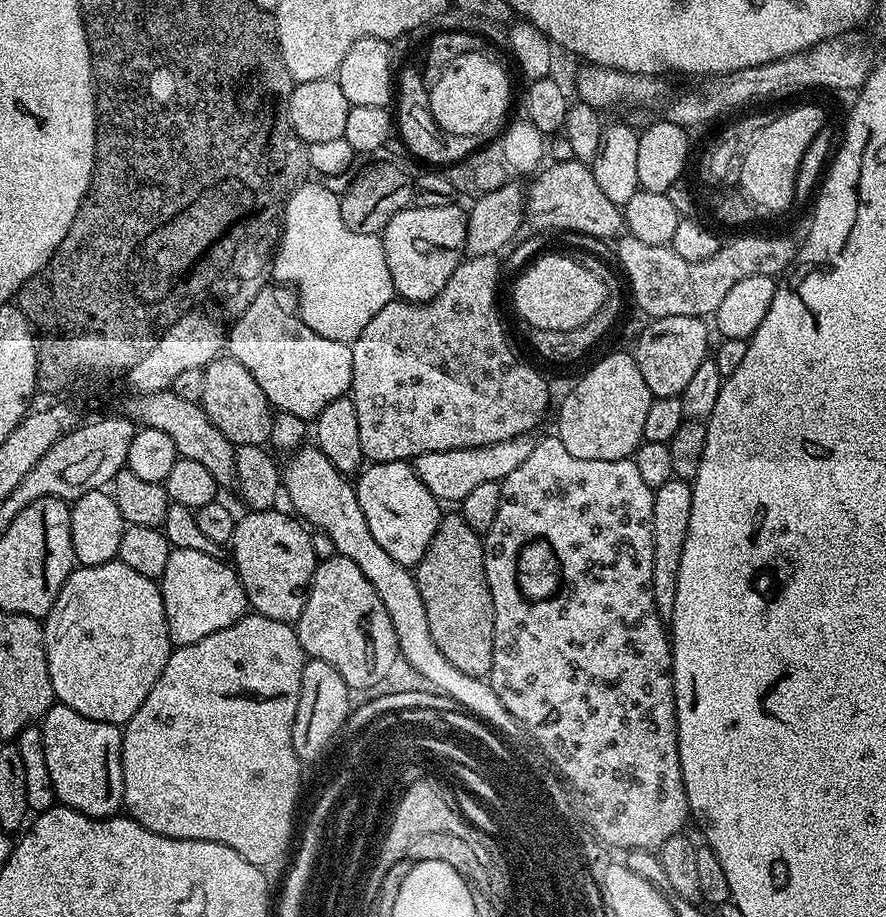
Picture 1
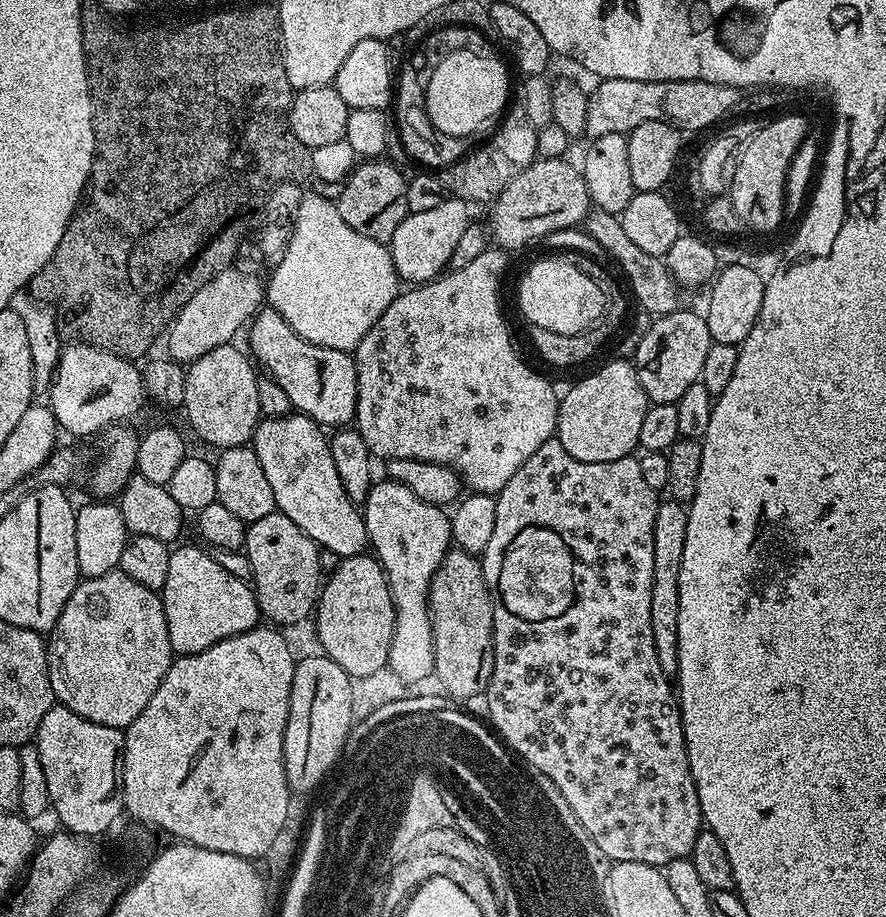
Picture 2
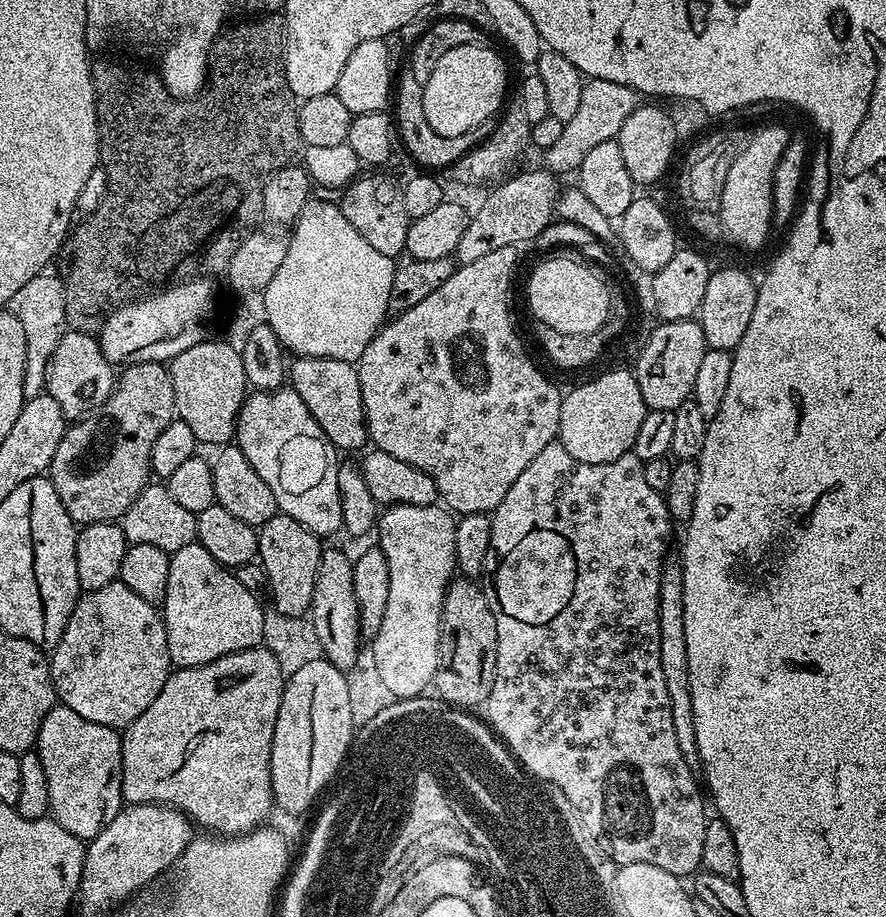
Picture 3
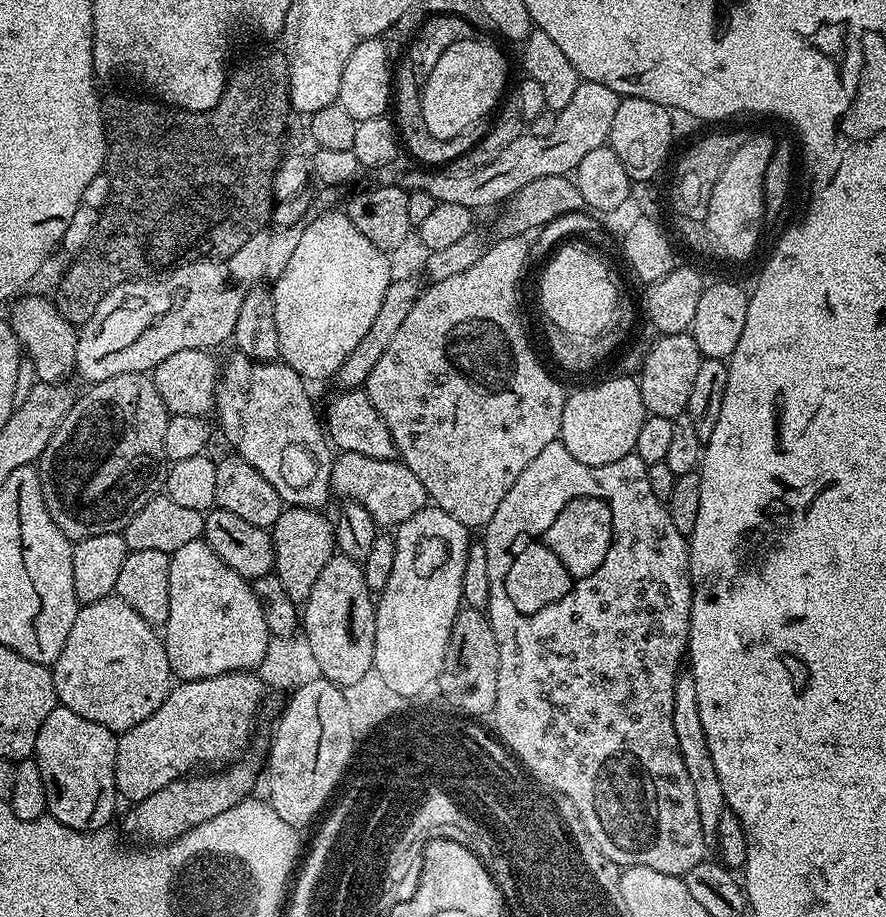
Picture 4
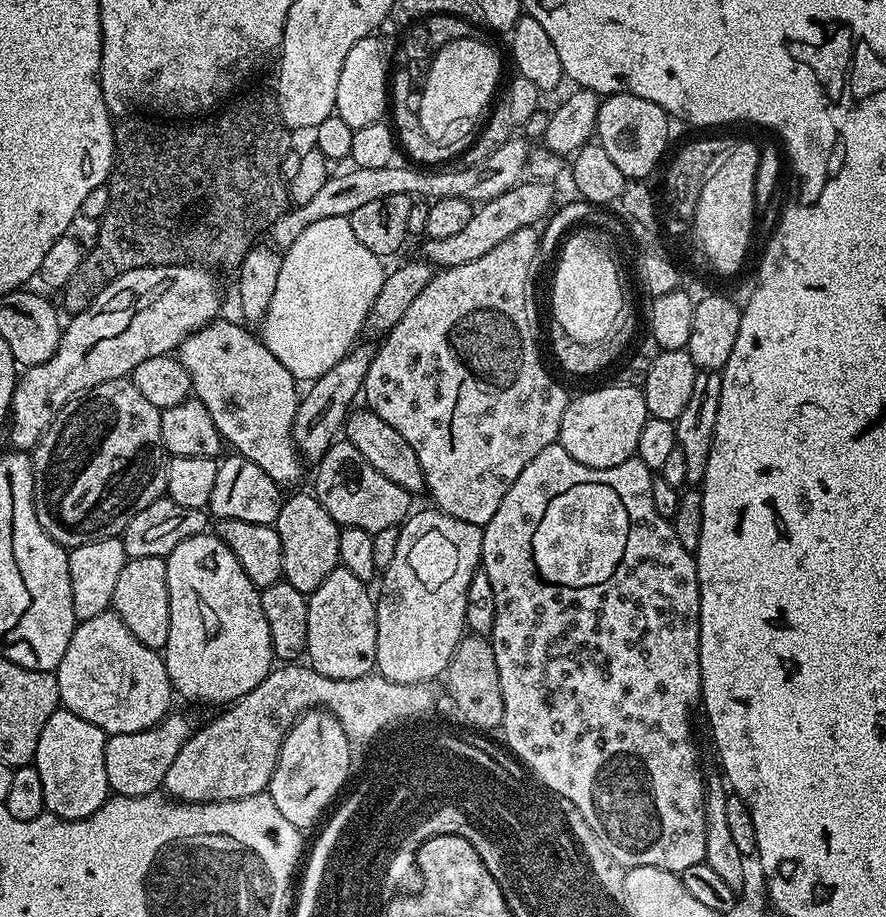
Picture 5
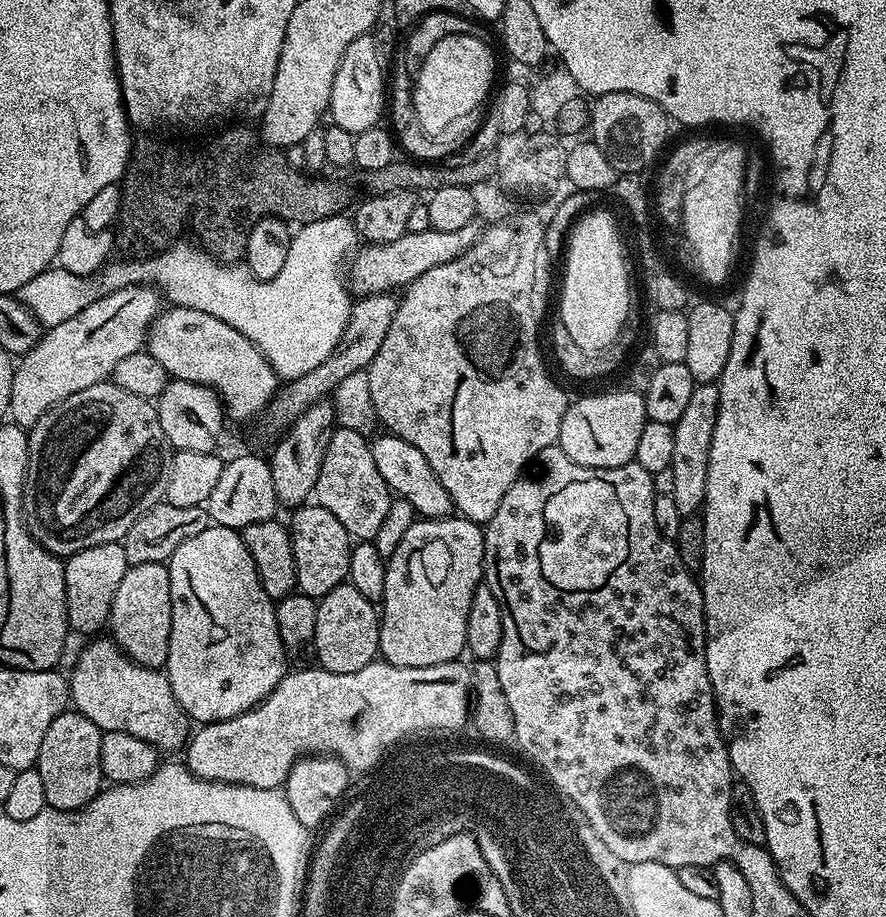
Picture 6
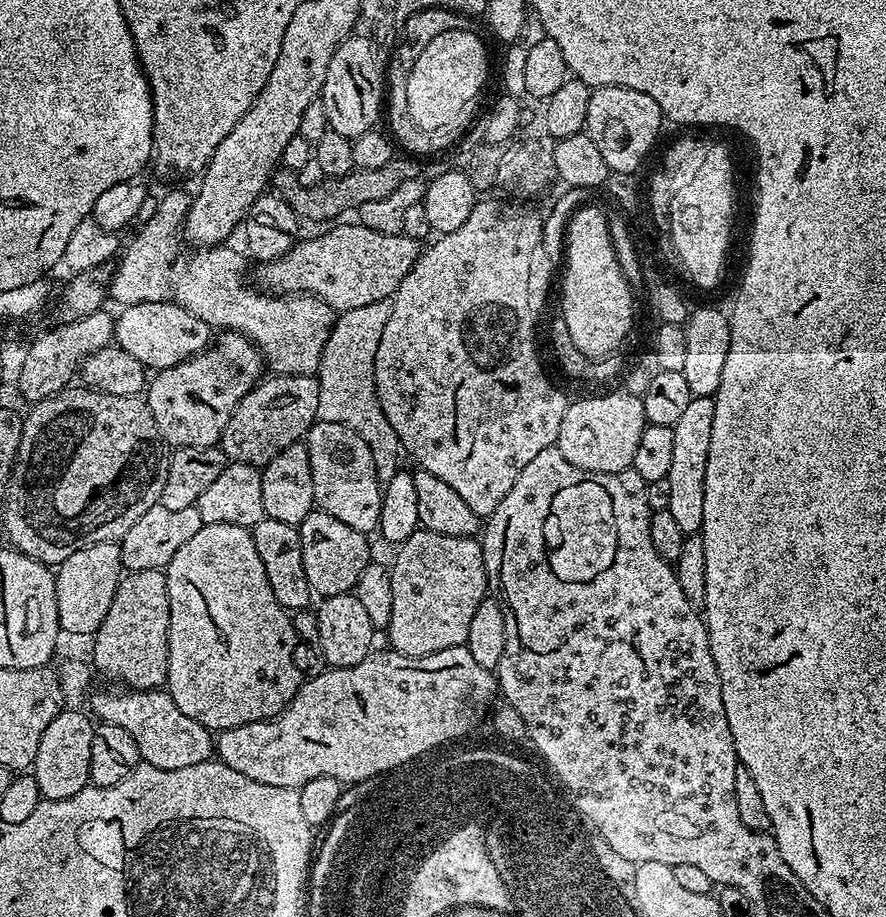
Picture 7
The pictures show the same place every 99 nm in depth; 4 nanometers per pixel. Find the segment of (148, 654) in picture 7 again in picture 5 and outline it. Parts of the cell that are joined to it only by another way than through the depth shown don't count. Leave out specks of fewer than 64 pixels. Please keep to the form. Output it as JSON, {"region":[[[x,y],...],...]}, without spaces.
{"region":[[[130,558],[122,566],[122,574],[114,585],[111,611],[117,612],[126,626],[140,642],[162,650],[170,638],[170,594],[166,586],[166,559]]]}

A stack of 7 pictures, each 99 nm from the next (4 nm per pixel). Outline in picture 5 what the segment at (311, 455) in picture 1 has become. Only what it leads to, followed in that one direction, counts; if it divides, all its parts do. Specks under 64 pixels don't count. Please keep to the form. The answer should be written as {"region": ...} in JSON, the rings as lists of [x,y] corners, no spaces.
{"region":[[[217,318],[205,328],[190,334],[178,349],[178,359],[182,366],[186,366],[192,378],[195,399],[206,406],[214,426],[220,432],[221,441],[236,447],[233,448],[235,455],[250,458],[250,462],[254,462],[254,466],[259,466],[261,470],[266,470],[266,474],[270,474],[276,484],[296,484],[306,466],[292,433],[300,397],[298,382],[257,335],[255,337],[234,321],[224,319]]]}

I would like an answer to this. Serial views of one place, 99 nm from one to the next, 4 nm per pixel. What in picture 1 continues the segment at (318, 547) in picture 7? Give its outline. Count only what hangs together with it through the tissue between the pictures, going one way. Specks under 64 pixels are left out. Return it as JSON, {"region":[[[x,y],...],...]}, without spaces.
{"region":[[[267,508],[261,512],[245,511],[245,516],[241,515],[237,519],[232,535],[230,560],[242,582],[249,609],[257,616],[274,618],[274,622],[295,625],[296,619],[306,606],[308,588],[312,585],[312,575],[318,561],[312,545],[312,532],[295,515],[287,516],[280,511],[276,508]]]}

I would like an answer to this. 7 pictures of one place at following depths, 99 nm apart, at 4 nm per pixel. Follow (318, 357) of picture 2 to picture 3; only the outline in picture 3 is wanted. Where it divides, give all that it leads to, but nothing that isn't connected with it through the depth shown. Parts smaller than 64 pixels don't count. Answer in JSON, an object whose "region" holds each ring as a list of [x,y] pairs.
{"region":[[[296,356],[293,361],[286,372],[290,387],[302,398],[306,410],[314,414],[314,422],[322,426],[326,438],[330,438],[337,450],[344,451],[345,448],[346,451],[352,452],[355,448],[363,449],[369,443],[368,423],[364,417],[362,390],[355,367],[347,360],[334,358]]]}

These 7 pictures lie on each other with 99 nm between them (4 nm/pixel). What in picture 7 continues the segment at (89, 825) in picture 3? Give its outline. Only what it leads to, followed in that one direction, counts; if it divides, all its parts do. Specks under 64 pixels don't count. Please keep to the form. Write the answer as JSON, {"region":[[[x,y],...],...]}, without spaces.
{"region":[[[65,710],[46,726],[42,742],[38,742],[38,754],[34,758],[30,775],[38,782],[41,797],[61,800],[78,794],[90,784],[90,748],[94,746],[94,720],[87,711]]]}

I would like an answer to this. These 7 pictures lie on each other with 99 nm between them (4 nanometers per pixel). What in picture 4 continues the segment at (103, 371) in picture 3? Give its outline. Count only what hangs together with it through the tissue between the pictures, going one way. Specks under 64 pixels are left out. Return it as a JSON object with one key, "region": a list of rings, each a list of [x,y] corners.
{"region":[[[25,295],[17,299],[11,308],[12,329],[21,349],[34,364],[37,381],[41,384],[67,381],[68,371],[71,373],[76,367],[77,329],[69,324],[66,317],[56,309],[55,303],[45,295]]]}

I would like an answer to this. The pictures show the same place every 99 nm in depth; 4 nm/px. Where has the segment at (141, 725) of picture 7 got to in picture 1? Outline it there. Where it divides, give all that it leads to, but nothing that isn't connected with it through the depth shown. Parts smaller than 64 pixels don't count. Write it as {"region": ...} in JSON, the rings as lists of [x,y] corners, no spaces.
{"region":[[[120,559],[98,566],[76,566],[66,578],[54,606],[43,617],[44,649],[48,655],[50,682],[59,703],[86,714],[98,722],[123,726],[146,702],[146,694],[154,690],[154,682],[166,670],[166,662],[174,647],[168,636],[166,610],[160,585],[155,580],[130,570]]]}

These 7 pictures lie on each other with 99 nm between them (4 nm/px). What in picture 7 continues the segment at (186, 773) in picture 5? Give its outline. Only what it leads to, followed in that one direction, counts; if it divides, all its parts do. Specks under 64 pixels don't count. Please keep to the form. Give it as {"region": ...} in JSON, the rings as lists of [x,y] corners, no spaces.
{"region":[[[463,646],[425,656],[373,650],[356,666],[329,667],[325,671],[318,673],[313,680],[305,679],[291,702],[271,720],[250,722],[219,733],[214,740],[214,752],[220,763],[266,786],[299,790],[314,778],[334,778],[341,785],[353,786],[356,777],[363,780],[381,768],[408,760],[420,749],[429,748],[437,740],[468,728],[477,718],[484,720],[490,712],[488,703],[498,692],[495,675],[478,666],[470,650]]]}

